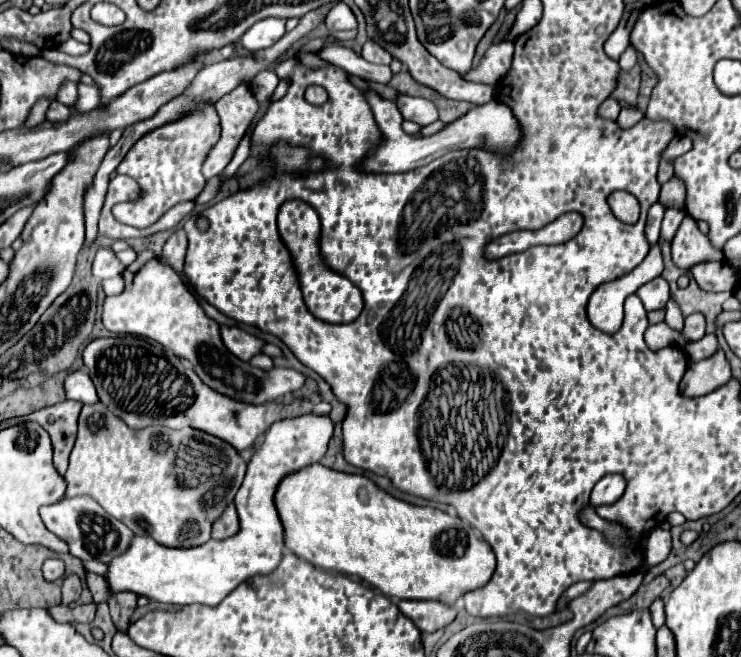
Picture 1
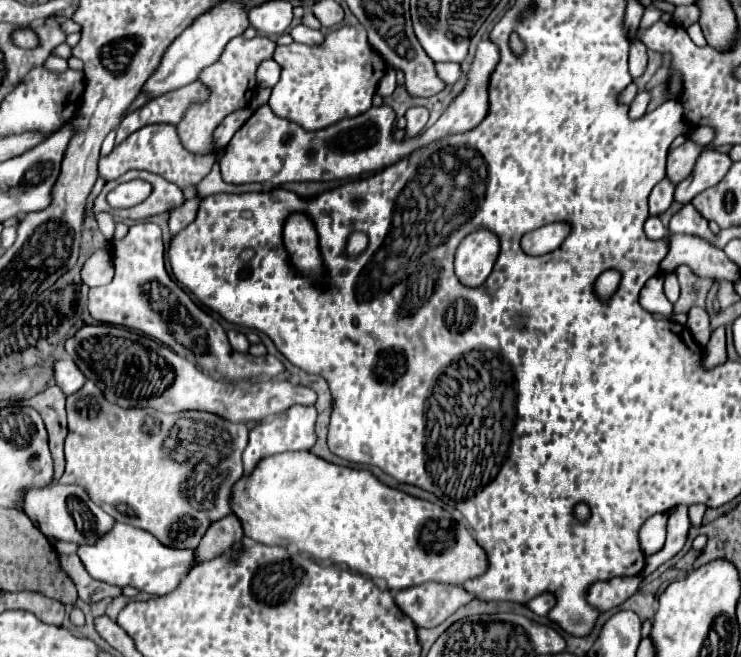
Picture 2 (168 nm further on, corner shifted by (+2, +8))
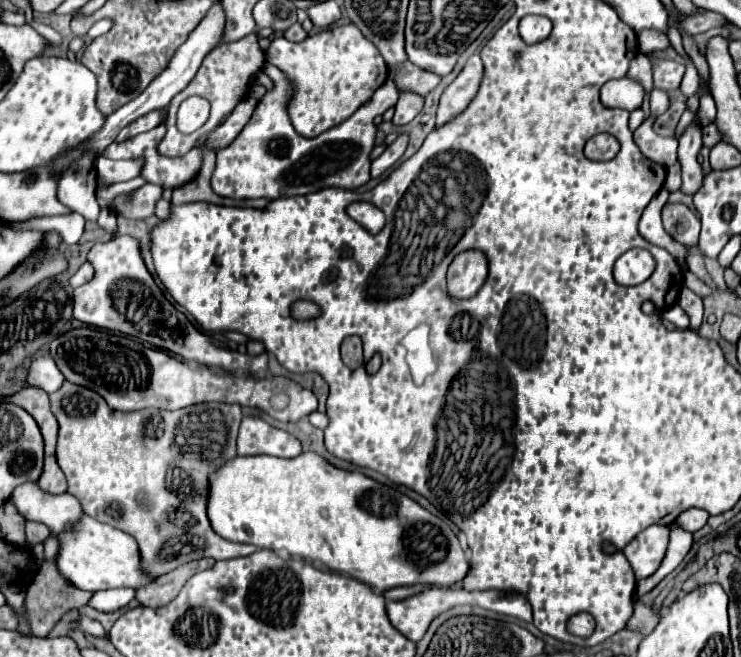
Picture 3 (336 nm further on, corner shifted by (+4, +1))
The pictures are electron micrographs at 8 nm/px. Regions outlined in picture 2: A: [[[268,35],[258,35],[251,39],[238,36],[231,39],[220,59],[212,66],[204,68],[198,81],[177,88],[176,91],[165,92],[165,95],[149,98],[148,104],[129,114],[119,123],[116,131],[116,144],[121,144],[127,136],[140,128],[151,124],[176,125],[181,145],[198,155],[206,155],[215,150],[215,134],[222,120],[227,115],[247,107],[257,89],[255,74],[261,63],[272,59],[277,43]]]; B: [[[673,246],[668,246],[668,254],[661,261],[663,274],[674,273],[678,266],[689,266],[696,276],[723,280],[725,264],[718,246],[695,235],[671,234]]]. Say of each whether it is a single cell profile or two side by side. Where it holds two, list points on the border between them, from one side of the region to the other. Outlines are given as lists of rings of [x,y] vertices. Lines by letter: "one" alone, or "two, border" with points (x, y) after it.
A: two, border (197, 81), (208, 90), (208, 95), (203, 100), (193, 102), (176, 124)
B: one

